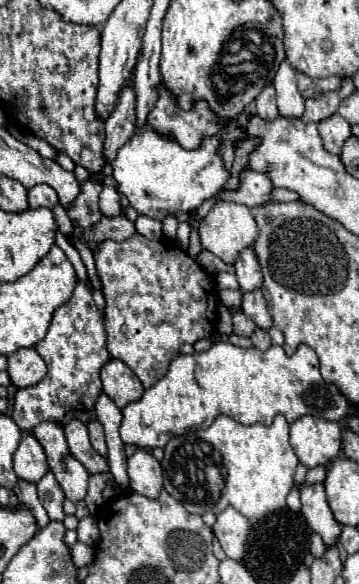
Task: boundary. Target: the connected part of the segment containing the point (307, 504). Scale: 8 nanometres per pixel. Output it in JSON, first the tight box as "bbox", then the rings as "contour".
{"bbox":[301,483,341,545],"contour":[[[323,483],[303,485],[301,489],[301,513],[307,519],[309,527],[319,533],[325,545],[335,545],[341,533],[341,525],[335,521],[327,497],[323,491]]]}

